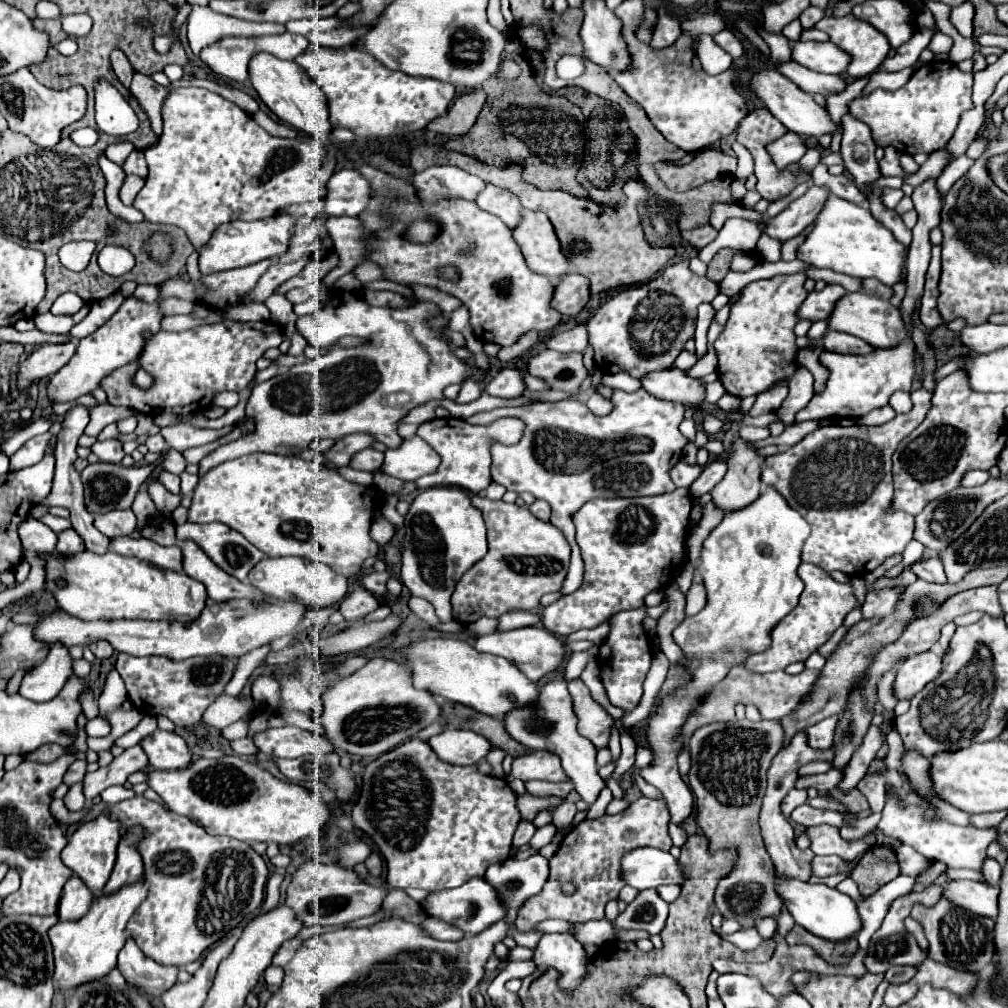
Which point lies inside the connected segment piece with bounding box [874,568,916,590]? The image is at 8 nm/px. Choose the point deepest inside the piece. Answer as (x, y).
(907, 577)

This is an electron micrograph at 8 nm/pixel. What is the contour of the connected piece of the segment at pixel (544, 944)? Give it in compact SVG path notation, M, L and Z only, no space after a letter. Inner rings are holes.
M544 934L534 950L536 966L552 966L560 970L562 990L574 990L586 972L586 954L582 944L570 934Z

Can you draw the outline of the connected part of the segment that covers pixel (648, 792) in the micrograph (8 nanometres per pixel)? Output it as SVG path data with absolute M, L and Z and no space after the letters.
M634 774L632 777L634 783L638 786L642 795L648 798L663 799L660 791L656 789L654 786L647 783L639 774Z

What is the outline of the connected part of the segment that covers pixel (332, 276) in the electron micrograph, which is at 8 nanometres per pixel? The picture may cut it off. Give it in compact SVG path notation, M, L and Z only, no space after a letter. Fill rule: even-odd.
M328 218L326 220L326 230L334 242L334 250L340 256L340 264L326 276L322 278L320 286L330 290L334 286L334 282L348 274L354 266L358 266L364 254L364 244L370 236L370 232L364 232L360 222L356 218Z

